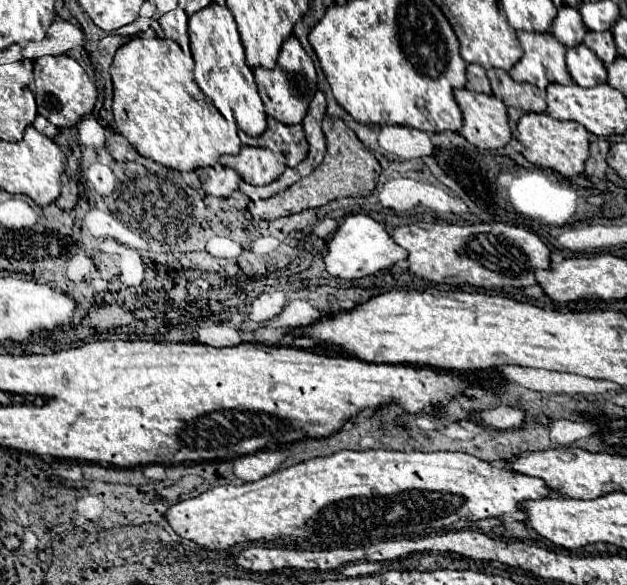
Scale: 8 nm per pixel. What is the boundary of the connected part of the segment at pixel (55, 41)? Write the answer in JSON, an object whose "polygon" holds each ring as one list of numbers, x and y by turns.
{"polygon":[[54,19,46,37,38,43,28,43,22,49,22,55,26,59,38,59,44,55,64,55,66,51,70,51,82,43,84,43,84,33,80,27,76,27,64,19]]}

